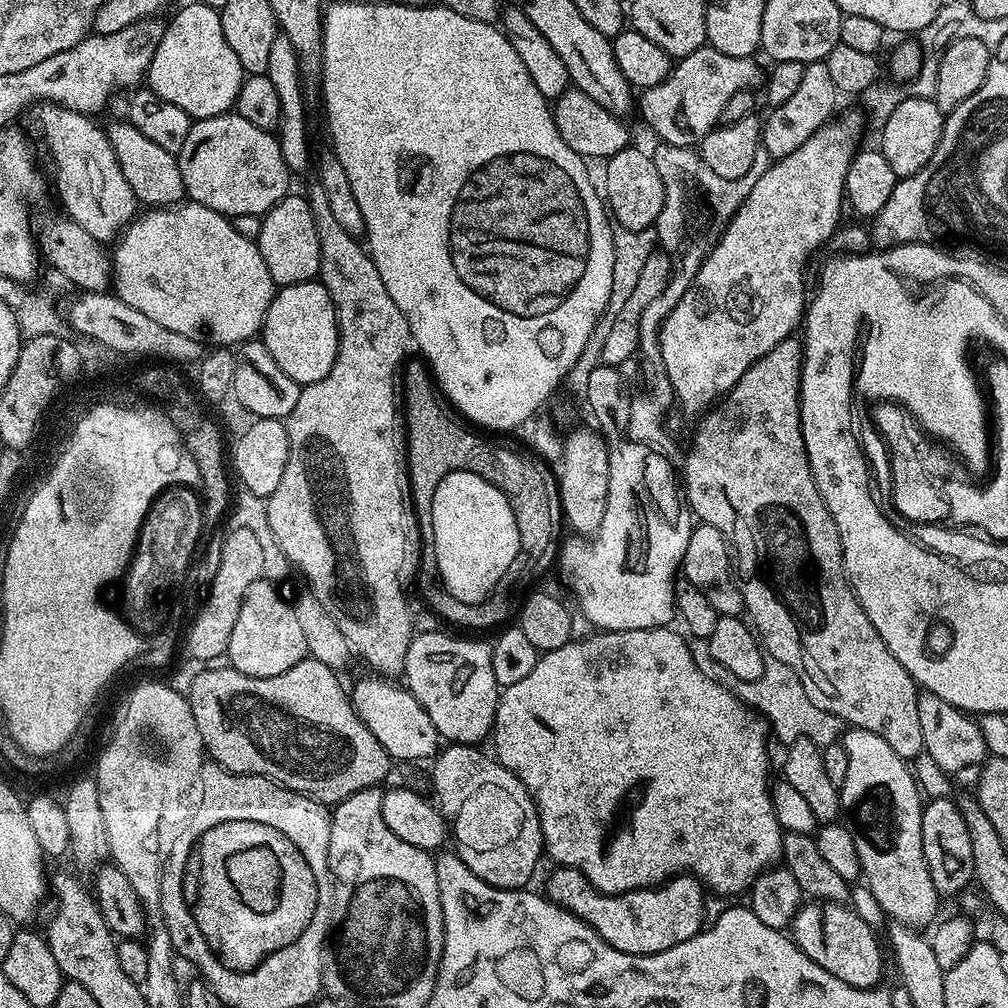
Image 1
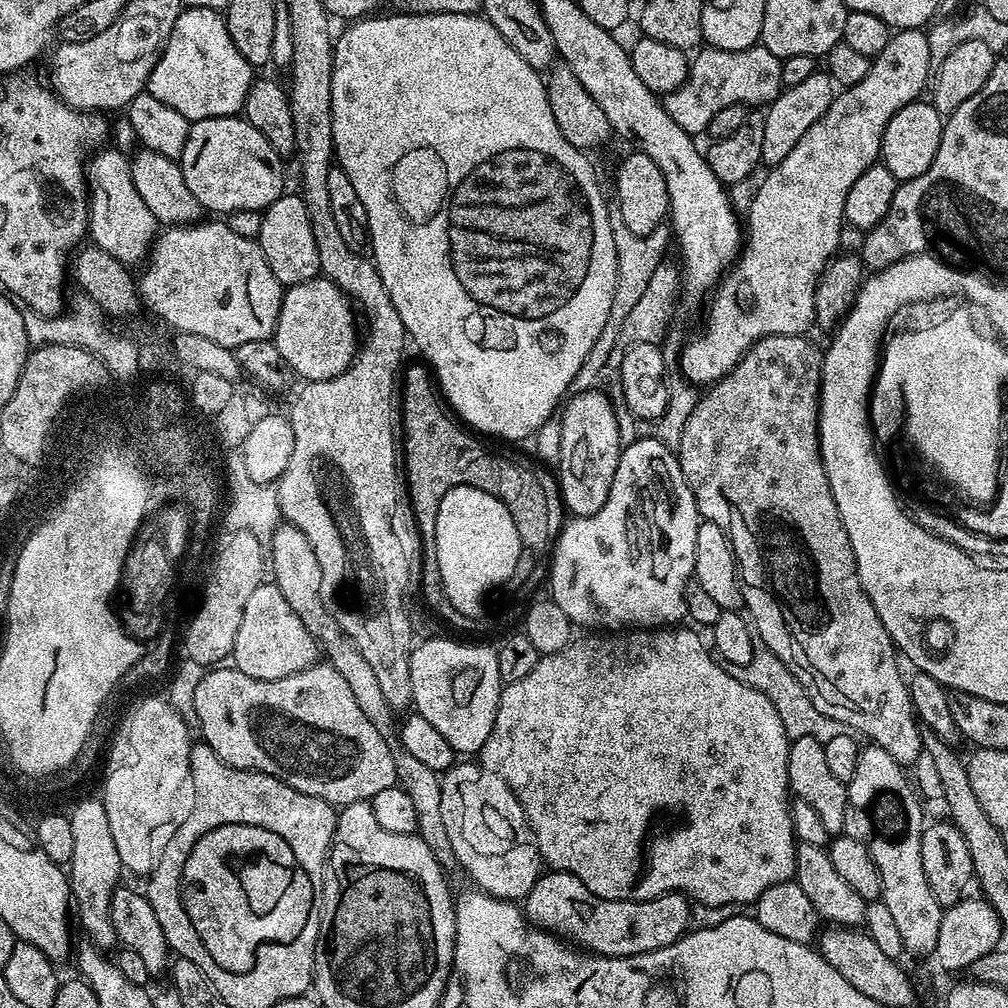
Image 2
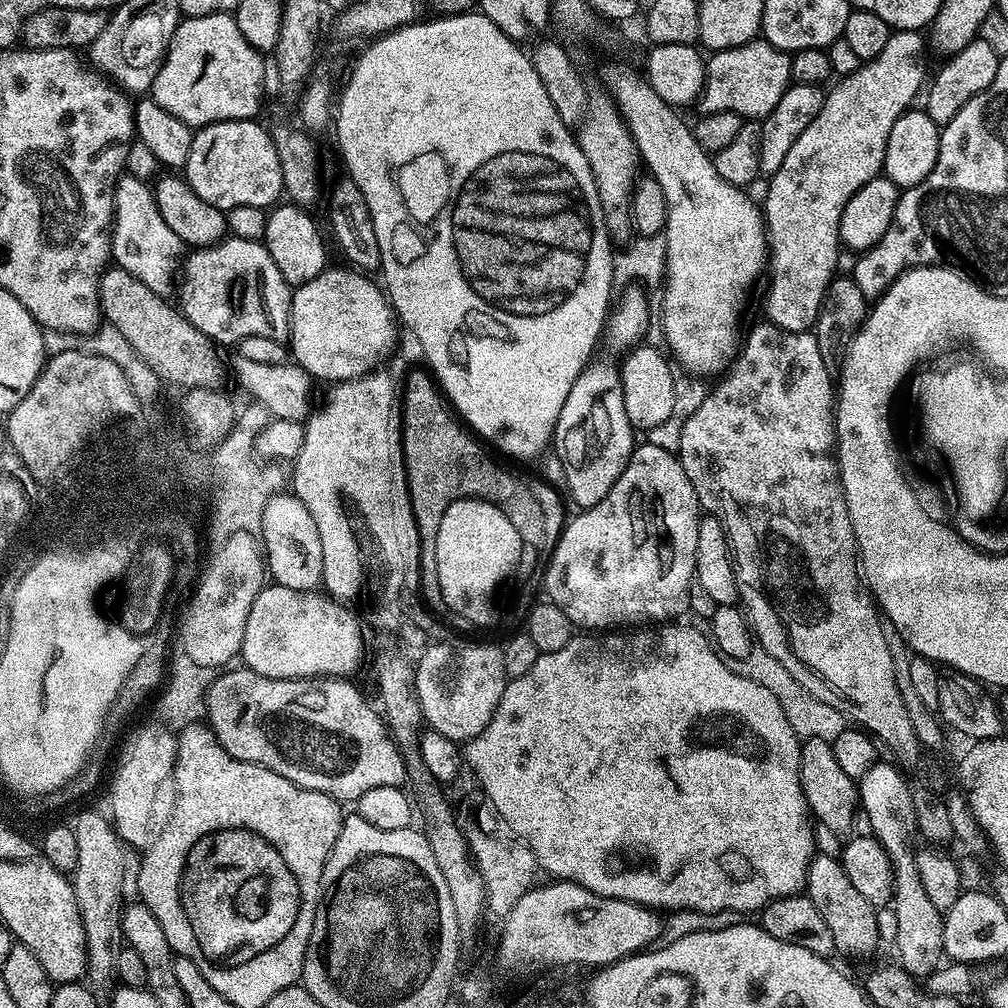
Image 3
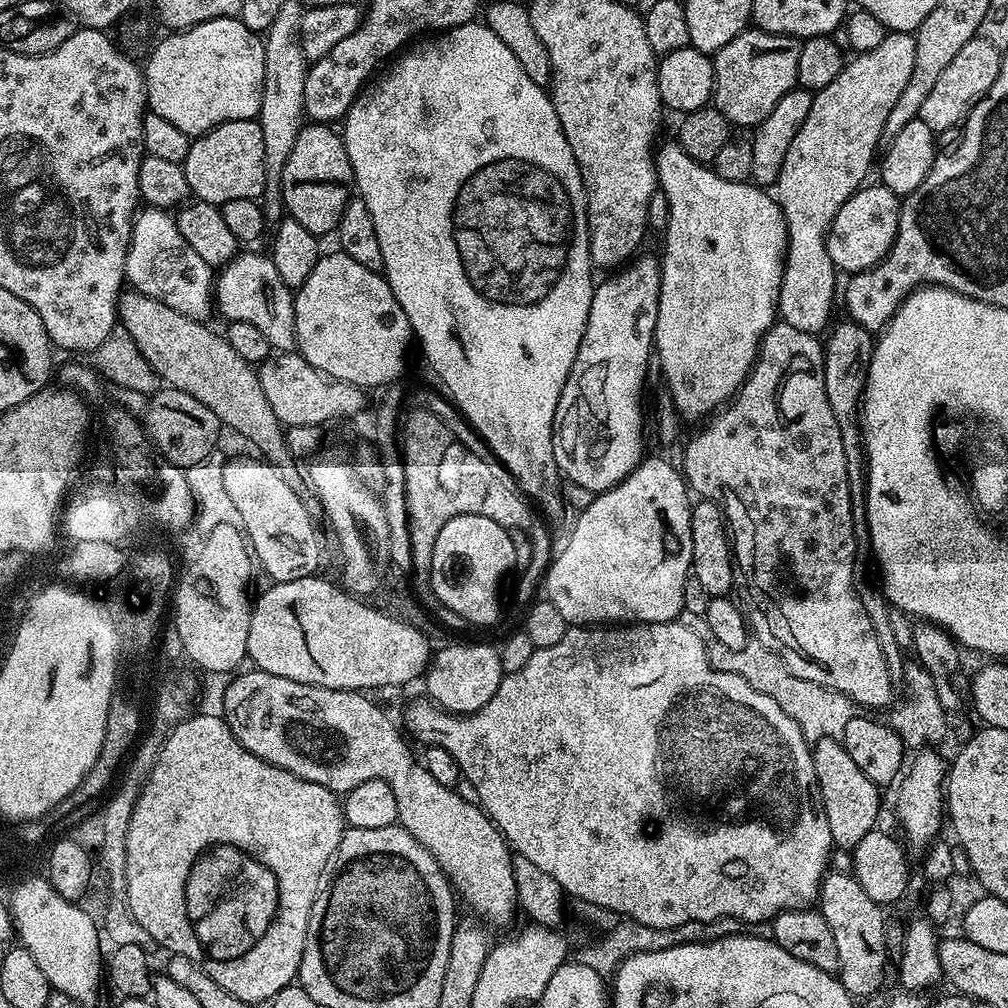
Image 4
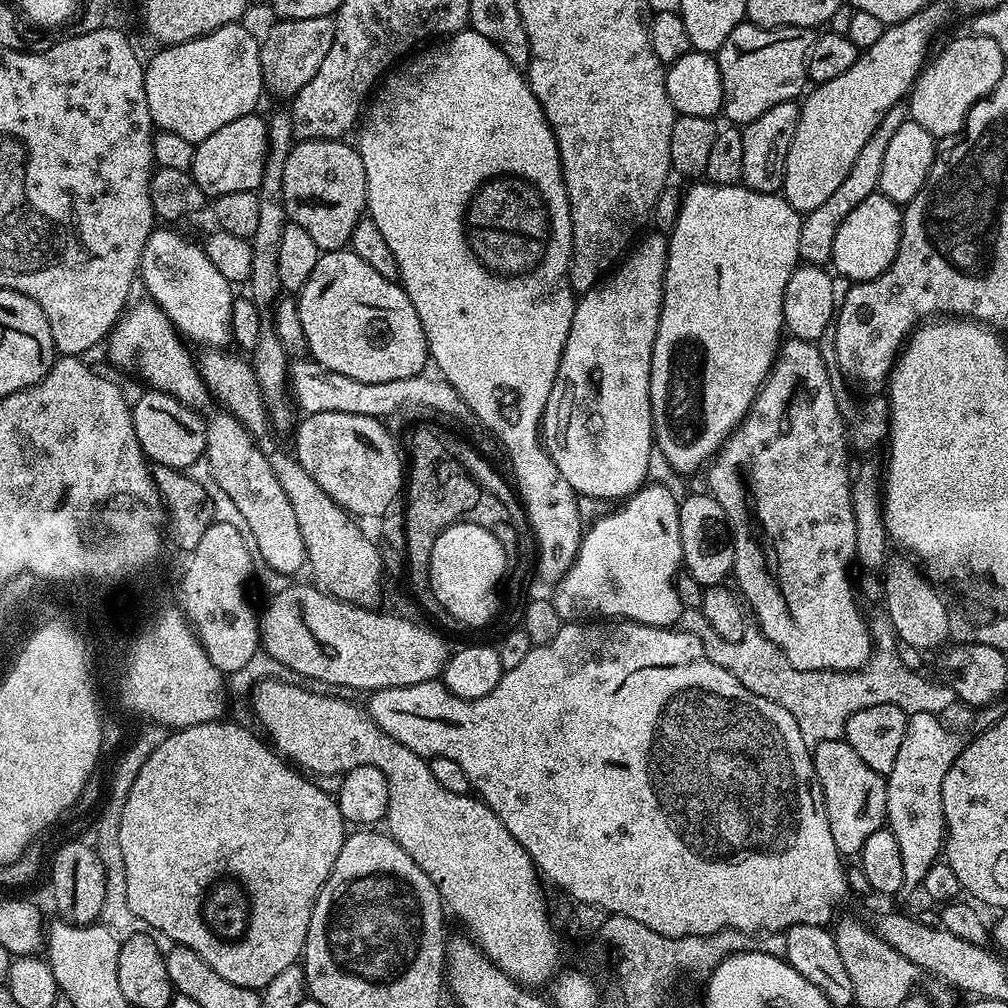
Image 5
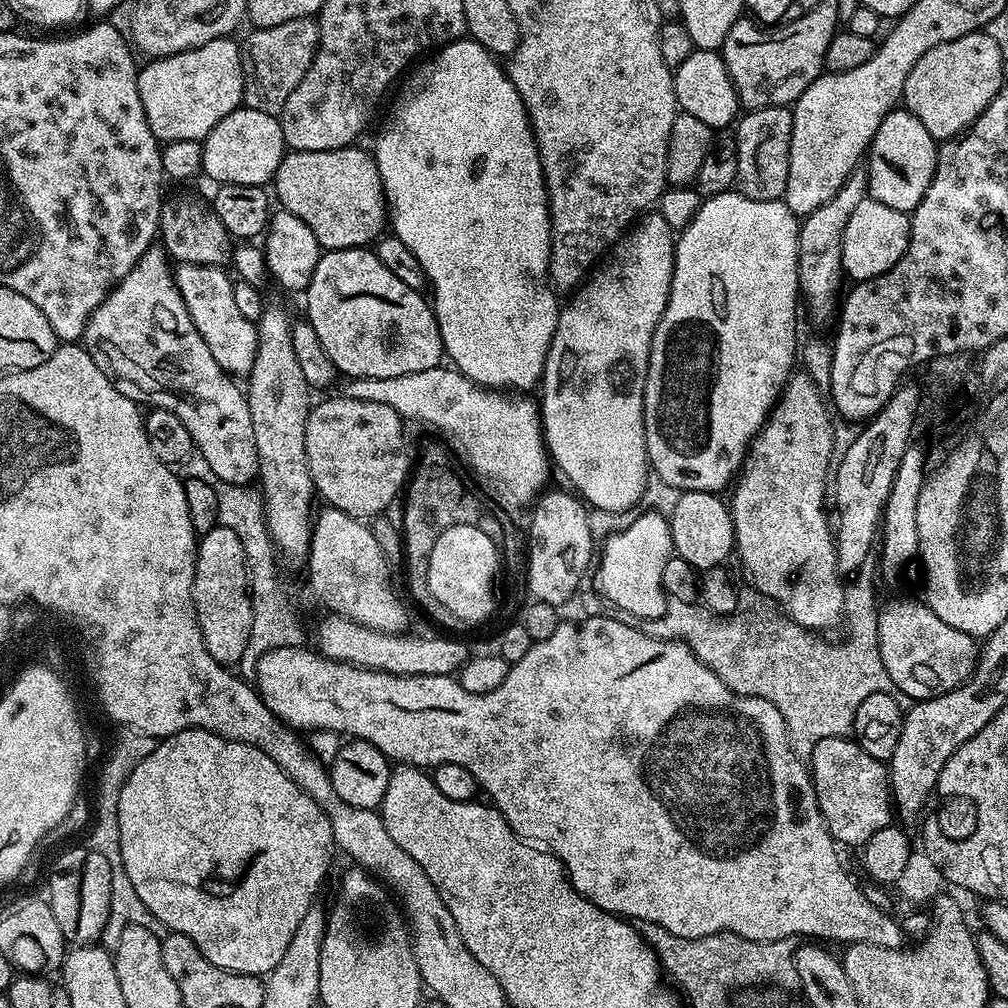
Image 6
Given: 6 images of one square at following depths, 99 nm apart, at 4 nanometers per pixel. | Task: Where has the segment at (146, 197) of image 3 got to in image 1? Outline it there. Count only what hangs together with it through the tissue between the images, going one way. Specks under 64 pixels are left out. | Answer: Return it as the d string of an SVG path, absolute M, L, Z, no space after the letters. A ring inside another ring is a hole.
M41 103L40 132L48 143L48 152L52 155L52 168L56 171L56 192L64 203L67 219L78 222L86 234L94 234L101 242L112 242L132 223L138 212L138 201L134 190L130 188L126 177L122 174L122 166L118 164L115 150L111 148L108 136L103 127L95 124L95 119L89 118L83 112L75 112L63 108L61 104Z

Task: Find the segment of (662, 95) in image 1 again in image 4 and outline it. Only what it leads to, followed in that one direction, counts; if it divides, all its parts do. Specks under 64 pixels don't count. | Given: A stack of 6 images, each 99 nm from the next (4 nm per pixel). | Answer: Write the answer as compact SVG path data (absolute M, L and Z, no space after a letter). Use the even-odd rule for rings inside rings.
M755 26L738 34L734 42L726 42L714 54L712 65L716 88L712 92L714 107L732 126L748 130L760 124L774 110L778 98L797 87L798 54L801 41L795 36L775 36Z

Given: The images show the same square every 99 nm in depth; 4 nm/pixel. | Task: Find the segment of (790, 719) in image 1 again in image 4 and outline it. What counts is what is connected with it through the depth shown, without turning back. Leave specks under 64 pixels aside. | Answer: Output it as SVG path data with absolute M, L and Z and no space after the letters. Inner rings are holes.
M688 616L686 623L699 636L704 637L708 661L715 668L738 674L738 678L746 678L746 682L750 682L750 686L754 686L758 694L774 698L774 702L778 702L778 706L798 722L803 736L810 744L815 744L822 738L839 741L843 739L850 717L856 714L856 705L849 696L826 686L818 686L818 682L807 682L806 679L798 678L784 665L782 658L778 658L778 654L771 652L765 644L750 642L742 650L729 650L722 646L722 642L718 642L718 638L714 638L714 634L710 634L710 626L706 626L703 618Z

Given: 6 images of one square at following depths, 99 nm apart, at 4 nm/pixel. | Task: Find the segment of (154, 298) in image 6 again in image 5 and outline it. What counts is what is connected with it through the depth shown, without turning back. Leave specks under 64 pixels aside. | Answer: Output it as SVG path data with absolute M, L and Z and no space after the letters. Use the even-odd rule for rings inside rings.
M144 298L141 304L135 304L116 321L108 334L106 349L113 366L124 372L136 372L137 378L145 380L149 389L170 394L187 408L204 410L210 401L210 393L206 382L200 377L197 361L188 353L189 345L177 332L168 315L151 299ZM217 410L206 420L208 437L206 438L206 459L214 482L230 494L234 506L246 518L247 535L254 545L257 557L264 559L267 567L295 577L299 568L305 567L308 555L302 533L298 528L298 518L294 518L294 506L290 506L290 498L286 498L286 490L274 478L274 470L270 470L270 462L262 454L254 437L248 433L246 426L238 422L230 413Z

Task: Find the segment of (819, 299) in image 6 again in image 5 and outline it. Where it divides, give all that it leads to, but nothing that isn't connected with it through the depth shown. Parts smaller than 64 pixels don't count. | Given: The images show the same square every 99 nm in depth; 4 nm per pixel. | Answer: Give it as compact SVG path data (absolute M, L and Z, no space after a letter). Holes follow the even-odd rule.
M898 103L891 108L882 118L882 122L878 122L878 130L874 130L874 134L870 134L868 141L863 144L858 158L854 158L854 166L850 166L850 174L842 178L842 186L838 186L838 190L834 190L834 194L830 194L830 198L826 198L826 202L818 206L818 210L810 210L801 219L798 250L803 263L824 266L831 261L838 226L846 222L846 214L850 214L850 210L854 210L854 206L858 206L862 198L870 198L870 194L878 191L882 178L882 162L886 159L886 146L890 146L890 138L894 138L898 126L902 126L909 119L910 113L903 103Z

